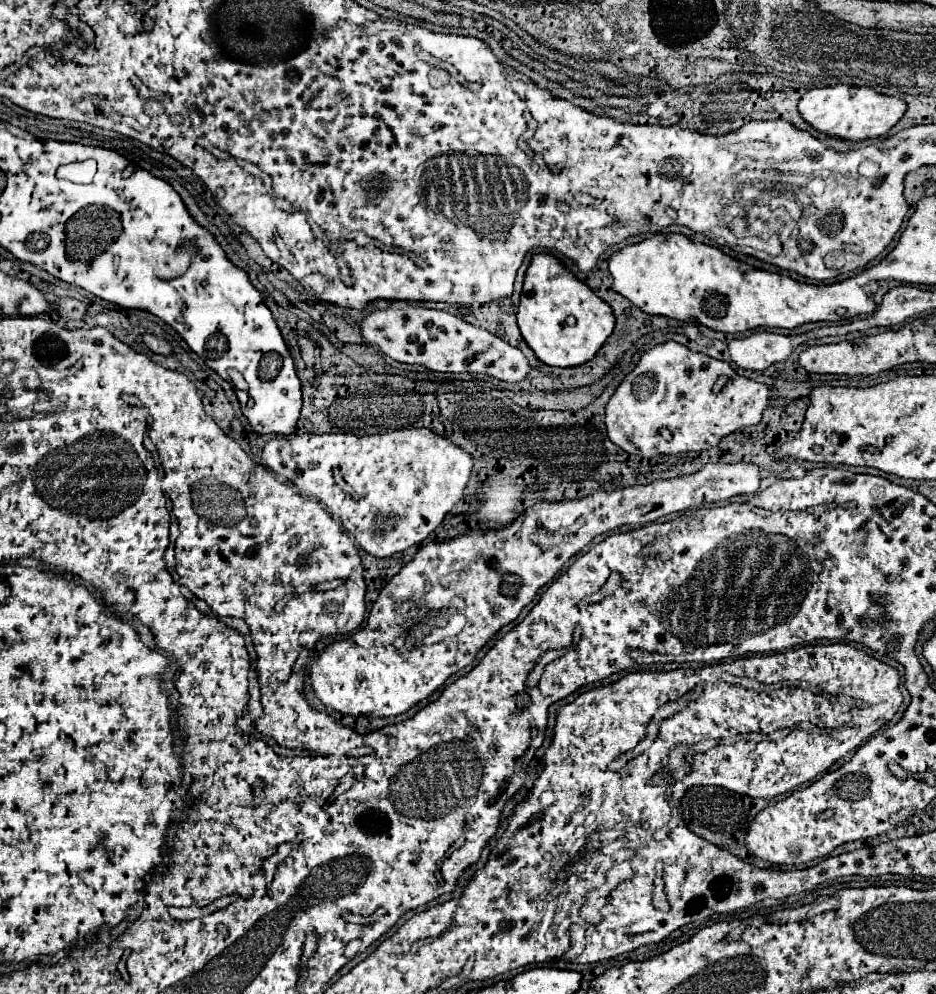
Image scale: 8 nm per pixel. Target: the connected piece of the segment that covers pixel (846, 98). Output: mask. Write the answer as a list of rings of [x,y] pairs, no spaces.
[[[845,84],[813,88],[799,100],[799,114],[809,126],[813,126],[821,134],[851,142],[879,138],[887,134],[901,120],[905,110],[907,106],[901,98],[877,94],[873,88],[855,88]]]

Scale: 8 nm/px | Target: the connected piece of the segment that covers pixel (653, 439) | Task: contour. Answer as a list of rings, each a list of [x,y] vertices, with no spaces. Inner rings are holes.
[[[673,340],[647,350],[607,404],[605,426],[609,440],[621,450],[629,450],[629,454],[651,458],[709,450],[715,448],[723,436],[759,424],[769,404],[769,388],[729,368],[727,362],[691,352]],[[719,376],[725,376],[727,382],[721,392],[715,394],[713,382]]]

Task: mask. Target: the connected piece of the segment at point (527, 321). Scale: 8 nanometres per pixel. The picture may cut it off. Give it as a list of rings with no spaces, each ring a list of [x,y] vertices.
[[[535,254],[523,280],[517,324],[527,346],[543,364],[573,368],[595,358],[613,332],[615,316],[611,306],[579,282],[555,256]]]

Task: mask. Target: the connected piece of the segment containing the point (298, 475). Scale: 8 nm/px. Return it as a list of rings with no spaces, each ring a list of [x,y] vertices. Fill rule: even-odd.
[[[427,428],[393,430],[393,432],[387,432],[387,434],[363,436],[363,438],[359,438],[355,434],[295,434],[291,438],[275,436],[275,438],[271,438],[265,444],[263,460],[265,460],[265,466],[271,472],[275,472],[275,474],[283,476],[285,480],[289,480],[297,488],[297,492],[323,502],[327,506],[327,510],[341,522],[343,530],[347,530],[365,552],[369,552],[371,556],[377,556],[377,558],[385,558],[385,556],[391,556],[395,552],[403,552],[403,550],[407,550],[413,544],[421,544],[443,522],[445,514],[463,498],[463,490],[467,486],[467,480],[469,480],[469,474],[471,474],[471,466],[473,466],[473,458],[467,452],[459,450],[459,446],[455,446],[453,442],[447,442],[443,436],[437,436],[435,432],[431,432]]]

